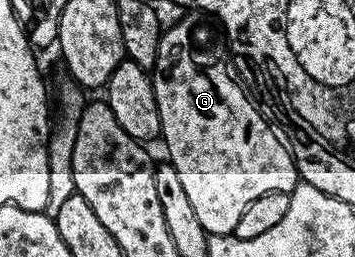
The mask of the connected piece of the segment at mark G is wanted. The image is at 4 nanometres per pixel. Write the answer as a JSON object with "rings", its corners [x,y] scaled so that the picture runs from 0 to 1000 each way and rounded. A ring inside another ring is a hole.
{"rings":[[[538,66],[496,97],[473,93],[448,171],[425,319],[459,482],[454,549],[470,560],[470,595],[482,607],[473,611],[476,638],[510,693],[510,728],[521,728],[521,759],[572,895],[586,914],[634,922],[659,911],[668,868],[718,778],[761,751],[814,759],[845,716],[848,693],[817,576],[758,482],[755,459],[730,436],[727,405],[699,374],[687,335],[656,296],[645,265],[642,179],[631,148],[608,128]]]}

